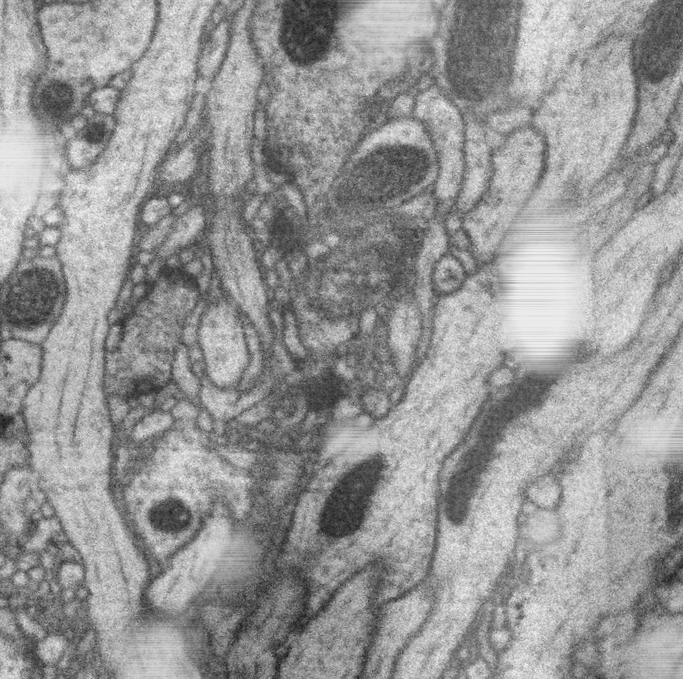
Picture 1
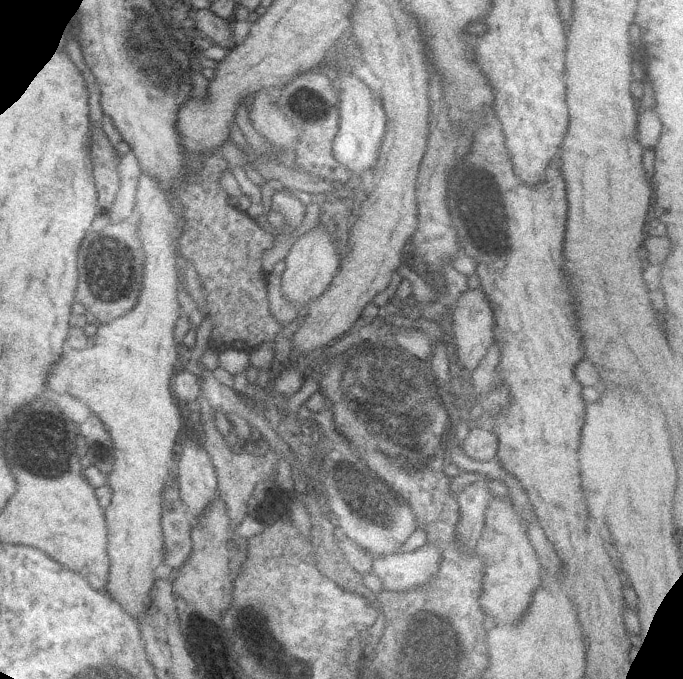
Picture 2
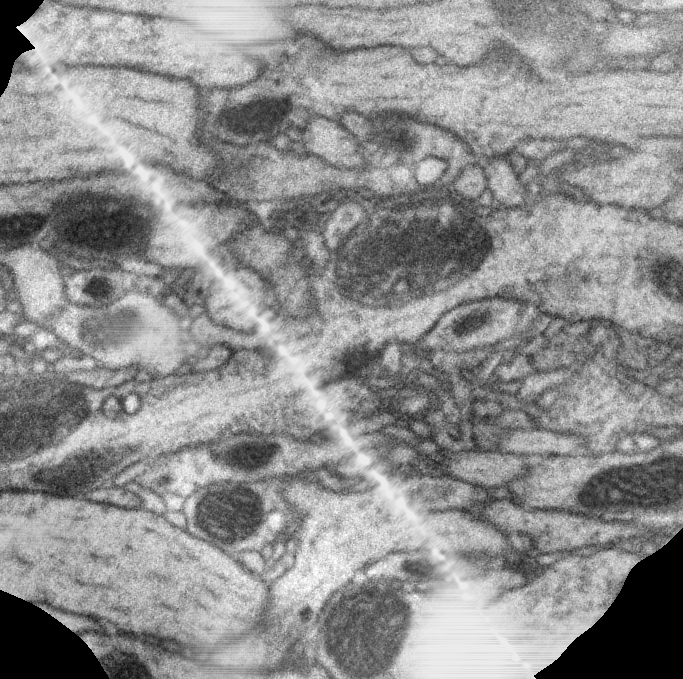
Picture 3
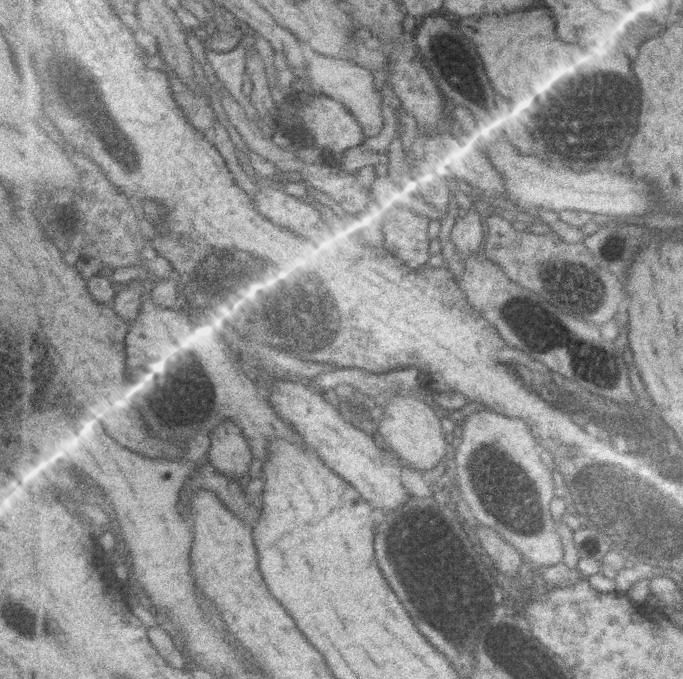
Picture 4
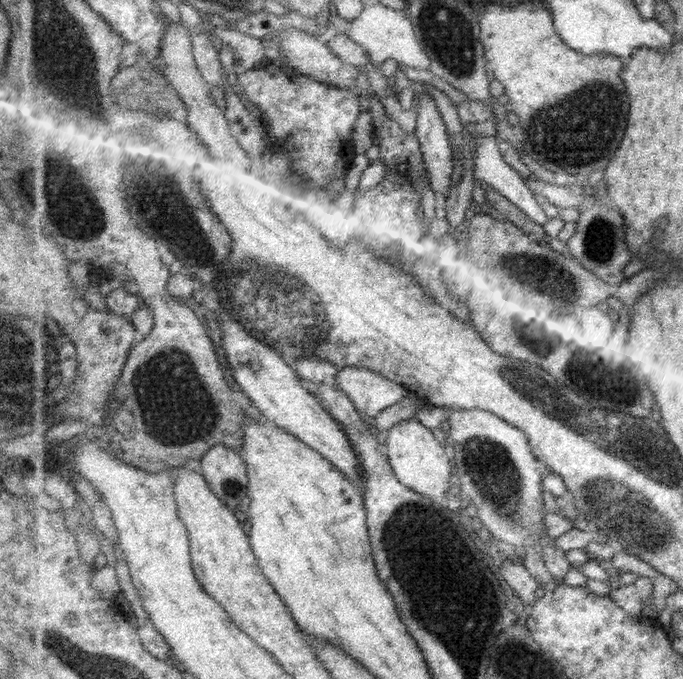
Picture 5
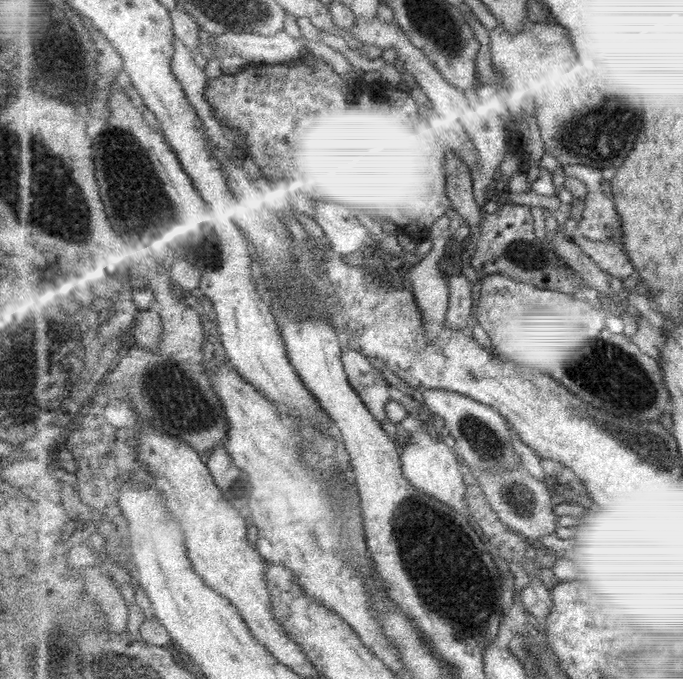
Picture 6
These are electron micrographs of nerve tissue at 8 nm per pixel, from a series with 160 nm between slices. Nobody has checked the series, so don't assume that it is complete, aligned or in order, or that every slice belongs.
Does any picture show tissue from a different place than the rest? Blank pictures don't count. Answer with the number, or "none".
none

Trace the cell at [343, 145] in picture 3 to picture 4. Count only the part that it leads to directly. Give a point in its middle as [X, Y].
[231, 453]

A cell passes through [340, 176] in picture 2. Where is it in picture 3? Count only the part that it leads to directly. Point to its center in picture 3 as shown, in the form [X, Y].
[96, 288]

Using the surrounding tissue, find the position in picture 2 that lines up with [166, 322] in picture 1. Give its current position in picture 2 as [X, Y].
[235, 288]

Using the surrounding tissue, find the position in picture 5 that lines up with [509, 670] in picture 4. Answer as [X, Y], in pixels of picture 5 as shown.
[509, 677]

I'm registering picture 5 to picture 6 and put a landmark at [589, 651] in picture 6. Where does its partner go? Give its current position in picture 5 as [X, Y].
[586, 657]

